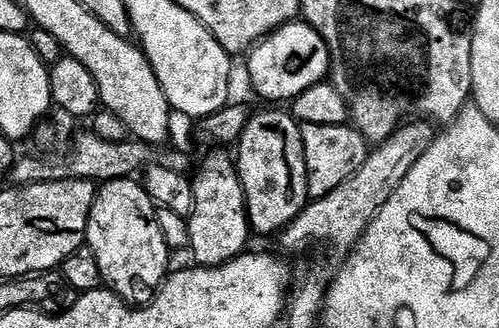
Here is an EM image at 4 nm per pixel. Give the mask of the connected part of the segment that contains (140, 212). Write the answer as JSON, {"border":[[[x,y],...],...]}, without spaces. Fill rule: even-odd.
{"border":[[[134,177],[118,178],[112,182],[104,182],[95,191],[93,208],[89,212],[86,245],[97,260],[97,268],[101,268],[103,286],[114,292],[118,298],[132,307],[148,306],[155,298],[155,292],[163,285],[168,273],[172,251],[167,249],[165,236],[161,236],[161,228],[155,219],[156,205],[147,195],[146,185],[135,183]]]}

